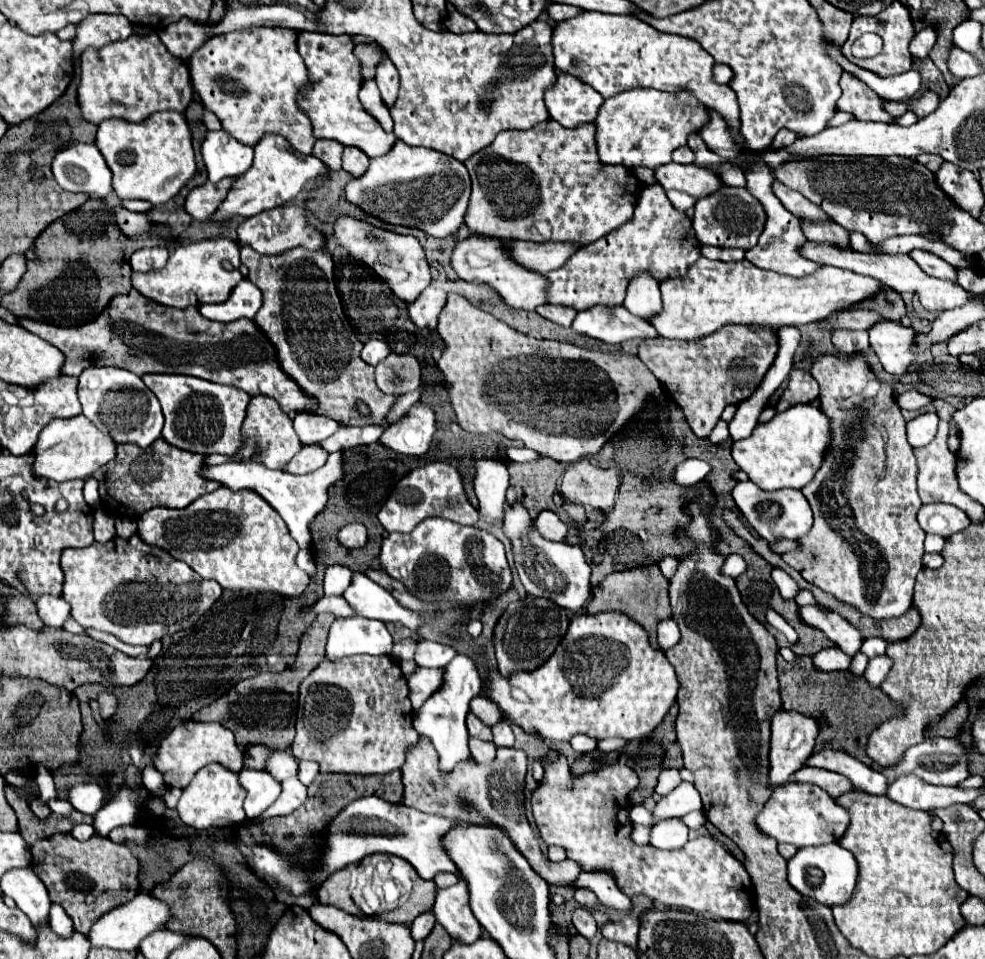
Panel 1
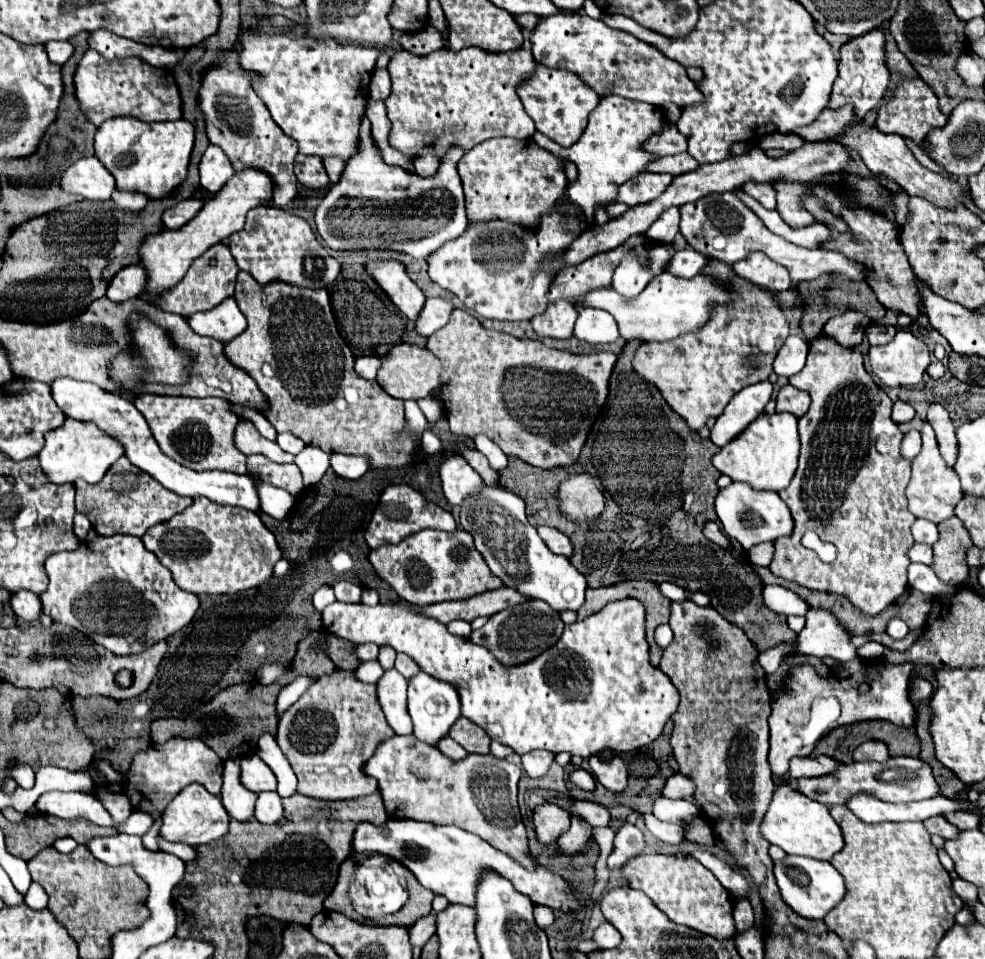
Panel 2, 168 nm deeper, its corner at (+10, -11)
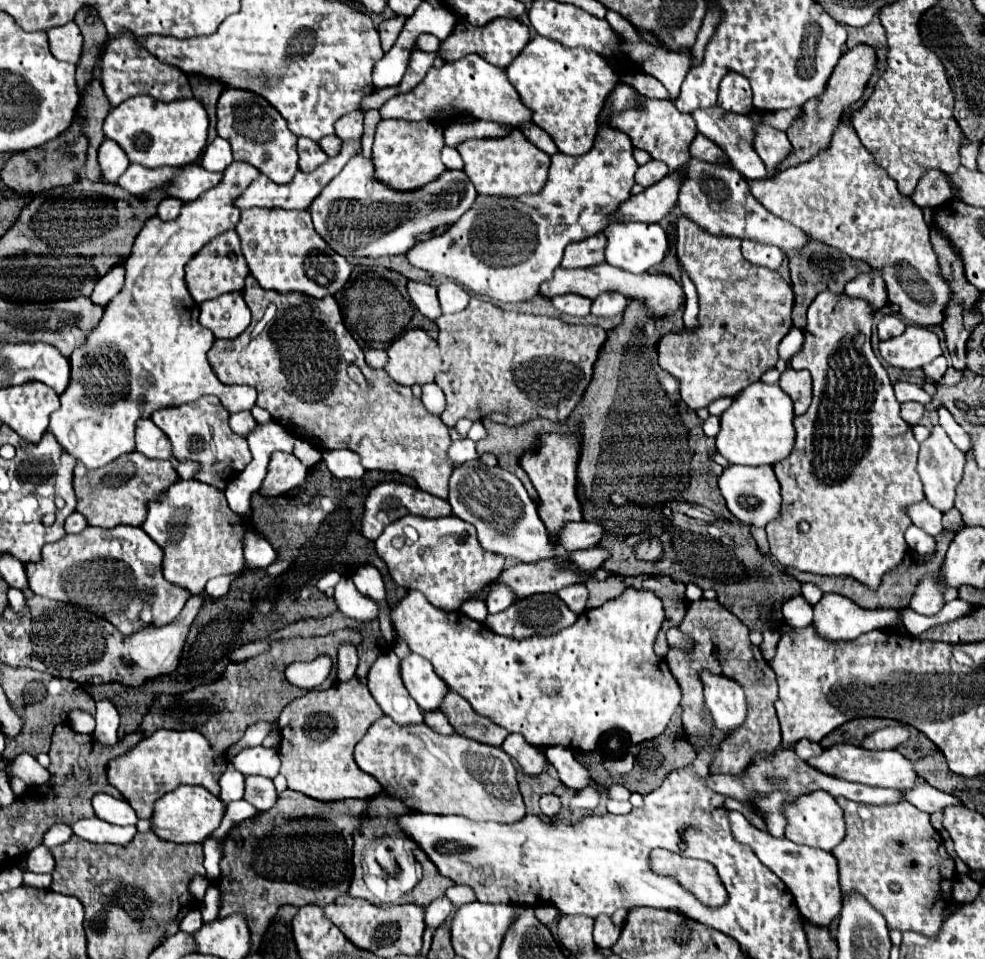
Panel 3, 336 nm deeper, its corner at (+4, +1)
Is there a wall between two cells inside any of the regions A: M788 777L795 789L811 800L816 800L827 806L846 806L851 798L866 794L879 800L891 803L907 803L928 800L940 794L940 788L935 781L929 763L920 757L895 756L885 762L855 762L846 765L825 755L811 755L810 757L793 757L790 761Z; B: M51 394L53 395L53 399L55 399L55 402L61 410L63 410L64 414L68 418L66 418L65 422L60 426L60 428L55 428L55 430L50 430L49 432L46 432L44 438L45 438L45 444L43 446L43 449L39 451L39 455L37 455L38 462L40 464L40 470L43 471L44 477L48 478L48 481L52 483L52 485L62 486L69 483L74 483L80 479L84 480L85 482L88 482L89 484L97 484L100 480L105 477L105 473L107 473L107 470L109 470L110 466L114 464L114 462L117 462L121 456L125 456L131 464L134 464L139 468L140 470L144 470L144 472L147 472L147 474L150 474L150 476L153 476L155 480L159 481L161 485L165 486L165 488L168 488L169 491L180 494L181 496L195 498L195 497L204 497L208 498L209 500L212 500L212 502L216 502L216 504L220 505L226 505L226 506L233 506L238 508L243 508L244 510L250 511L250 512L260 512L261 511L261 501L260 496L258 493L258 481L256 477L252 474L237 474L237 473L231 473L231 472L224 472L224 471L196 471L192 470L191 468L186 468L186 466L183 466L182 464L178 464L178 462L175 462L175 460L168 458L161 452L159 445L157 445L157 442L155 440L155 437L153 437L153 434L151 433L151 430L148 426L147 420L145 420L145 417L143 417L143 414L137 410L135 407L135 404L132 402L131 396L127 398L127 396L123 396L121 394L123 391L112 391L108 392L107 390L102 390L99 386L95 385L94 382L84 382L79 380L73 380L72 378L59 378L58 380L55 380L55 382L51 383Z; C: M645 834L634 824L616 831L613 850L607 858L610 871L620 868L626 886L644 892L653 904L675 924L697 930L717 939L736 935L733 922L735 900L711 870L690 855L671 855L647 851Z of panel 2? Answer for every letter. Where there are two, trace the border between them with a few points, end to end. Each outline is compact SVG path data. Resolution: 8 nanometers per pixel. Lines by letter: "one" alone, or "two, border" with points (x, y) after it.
A: two, border (840, 764), (832, 773), (813, 777), (802, 776), (794, 783)
B: two, border (68, 417), (80, 421), (93, 422), (122, 447), (124, 455)
C: two, border (647, 851), (632, 857), (620, 868)

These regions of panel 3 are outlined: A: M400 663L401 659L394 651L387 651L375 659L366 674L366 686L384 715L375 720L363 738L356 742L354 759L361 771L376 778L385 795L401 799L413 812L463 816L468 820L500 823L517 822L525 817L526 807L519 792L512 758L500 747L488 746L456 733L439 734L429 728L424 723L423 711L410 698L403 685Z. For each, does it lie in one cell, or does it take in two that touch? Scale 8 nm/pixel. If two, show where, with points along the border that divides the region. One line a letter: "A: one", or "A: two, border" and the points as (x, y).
A: two, border (384, 715), (388, 715), (394, 721), (401, 724), (423, 723)

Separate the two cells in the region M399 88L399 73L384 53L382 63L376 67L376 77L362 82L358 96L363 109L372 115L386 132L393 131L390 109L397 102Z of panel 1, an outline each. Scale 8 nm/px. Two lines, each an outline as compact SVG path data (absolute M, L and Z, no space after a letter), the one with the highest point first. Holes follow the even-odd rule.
M384 53L382 63L376 67L376 77L380 95L388 110L392 109L393 104L397 102L398 92L400 88L400 77L393 62L388 59L388 55Z
M375 78L362 82L358 96L363 109L365 109L369 115L372 115L386 132L392 132L393 122L390 110L388 110L385 103L383 103Z

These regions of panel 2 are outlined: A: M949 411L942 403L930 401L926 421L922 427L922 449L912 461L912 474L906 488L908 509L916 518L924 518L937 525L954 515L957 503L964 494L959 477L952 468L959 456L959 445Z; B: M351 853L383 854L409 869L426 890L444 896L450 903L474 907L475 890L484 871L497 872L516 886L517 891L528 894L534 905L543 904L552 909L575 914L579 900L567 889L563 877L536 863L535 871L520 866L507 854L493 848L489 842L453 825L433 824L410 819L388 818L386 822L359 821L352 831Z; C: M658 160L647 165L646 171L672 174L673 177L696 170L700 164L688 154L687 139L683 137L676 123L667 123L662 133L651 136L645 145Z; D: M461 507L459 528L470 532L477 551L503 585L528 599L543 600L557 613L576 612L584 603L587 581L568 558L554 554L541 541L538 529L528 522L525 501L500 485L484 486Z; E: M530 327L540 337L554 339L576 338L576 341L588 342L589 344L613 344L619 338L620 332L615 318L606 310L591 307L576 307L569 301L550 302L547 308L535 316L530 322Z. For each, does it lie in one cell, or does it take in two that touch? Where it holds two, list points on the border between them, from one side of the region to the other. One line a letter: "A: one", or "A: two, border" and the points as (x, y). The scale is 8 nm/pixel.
A: two, border (926, 421), (934, 432), (940, 456), (951, 468)
B: one
C: two, border (687, 152), (680, 151), (658, 157)
D: one
E: two, border (579, 308), (574, 324), (571, 327), (573, 336)

